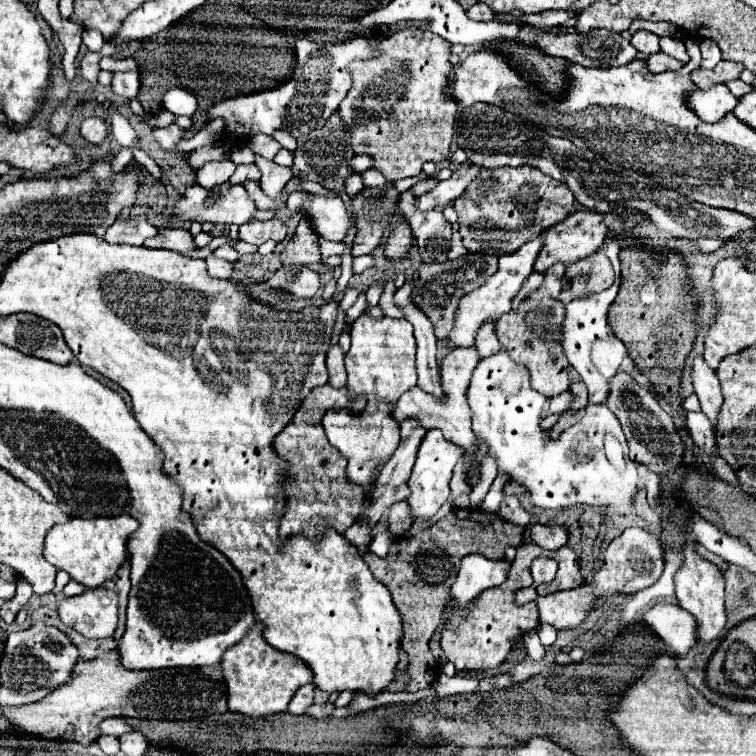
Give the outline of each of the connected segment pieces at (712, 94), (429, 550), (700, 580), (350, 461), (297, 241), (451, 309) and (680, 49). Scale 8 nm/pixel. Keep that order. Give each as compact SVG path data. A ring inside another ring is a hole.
M725 84L713 86L713 90L693 90L689 94L689 106L693 106L695 114L705 122L717 122L727 112L733 112L737 98L729 92Z
M453 508L447 516L443 516L437 524L433 524L429 530L421 532L419 536L413 536L411 540L407 538L397 538L389 550L389 554L385 558L379 558L371 552L365 552L363 558L369 566L369 570L373 572L373 576L383 582L387 586L387 590L391 592L393 596L393 602L403 618L403 638L401 638L401 648L405 648L407 652L407 658L409 658L409 670L407 670L407 676L409 676L409 682L407 682L407 692L417 692L421 688L427 688L423 686L423 678L431 680L431 674L439 674L439 664L437 660L433 658L431 650L429 650L429 640L435 632L435 628L439 626L441 622L441 614L443 614L443 608L445 604L449 602L451 598L451 586L455 582L455 576L459 572L459 566L461 566L461 560L463 556L467 554L481 554L489 560L503 560L505 558L505 548L507 546L521 546L523 542L523 526L517 526L517 524L511 524L511 522L505 522L501 518L487 518L485 514L481 512L475 512L475 510L463 510L463 508Z
M687 540L683 544L683 550L685 550L685 564L675 574L675 596L679 600L679 606L697 618L697 640L703 644L711 644L713 640L717 640L717 636L721 636L727 624L725 600L723 600L723 588L725 588L723 574L715 564L711 564L709 560L701 558L695 552L693 540Z
M359 316L351 326L351 350L345 354L345 368L347 368L347 396L353 400L355 396L365 396L367 406L361 412L353 412L351 408L329 408L323 414L323 428L329 438L329 442L347 458L347 478L351 482L357 482L363 486L363 490L369 494L371 486L379 474L381 464L393 456L393 452L399 446L399 422L393 418L387 402L395 402L405 390L413 388L417 384L417 372L415 372L415 336L413 336L413 324L399 318L381 318L371 320L367 316Z
M307 216L301 218L297 232L281 252L281 262L287 266L301 266L301 264L313 264L321 260L319 252L319 234L313 230L311 220Z
M477 254L477 256L465 256L457 260L449 260L445 264L419 264L415 270L415 290L413 290L413 302L431 318L435 326L435 336L447 338L447 332L455 324L455 312L459 308L459 302L469 290L475 290L483 286L497 270L499 258L495 254Z
M663 36L663 38L661 38L661 50L667 52L669 56L677 58L677 60L683 62L684 65L687 64L690 59L685 46L683 46L683 42L677 40L677 38L671 38L671 36Z

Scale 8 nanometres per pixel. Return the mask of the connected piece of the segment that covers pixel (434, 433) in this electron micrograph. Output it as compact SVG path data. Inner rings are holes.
M427 430L425 438L421 440L417 460L415 460L415 466L411 470L411 478L407 482L407 486L411 490L411 494L407 498L407 504L409 504L413 520L431 518L447 502L447 498L449 498L449 480L451 480L453 468L455 468L459 458L461 458L459 446L453 446L449 440L445 440L441 430Z

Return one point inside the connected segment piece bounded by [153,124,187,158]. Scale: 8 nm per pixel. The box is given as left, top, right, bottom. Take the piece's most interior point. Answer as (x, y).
(169, 138)

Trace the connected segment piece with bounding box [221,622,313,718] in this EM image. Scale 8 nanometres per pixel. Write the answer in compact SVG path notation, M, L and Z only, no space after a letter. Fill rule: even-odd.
M257 622L253 626L253 630L233 648L229 648L221 660L221 666L223 666L223 674L225 674L225 680L227 680L227 690L229 690L229 710L231 712L239 712L239 714L245 714L245 716L251 716L251 718L267 718L267 716L273 716L273 714L279 714L279 712L285 712L291 698L295 696L295 692L303 686L303 684L309 684L313 682L313 672L311 668L297 656L293 654L285 654L277 648L273 648L271 644L267 644L267 640L263 638L263 624Z

